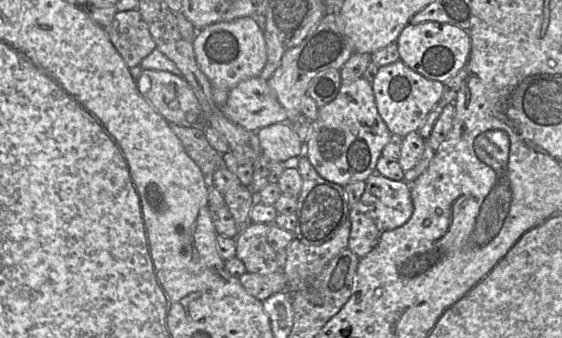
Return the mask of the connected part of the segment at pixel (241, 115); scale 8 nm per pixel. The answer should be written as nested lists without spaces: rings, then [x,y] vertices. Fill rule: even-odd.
[[[259,77],[241,81],[229,90],[221,111],[231,122],[250,132],[288,122],[287,113],[267,80]]]

